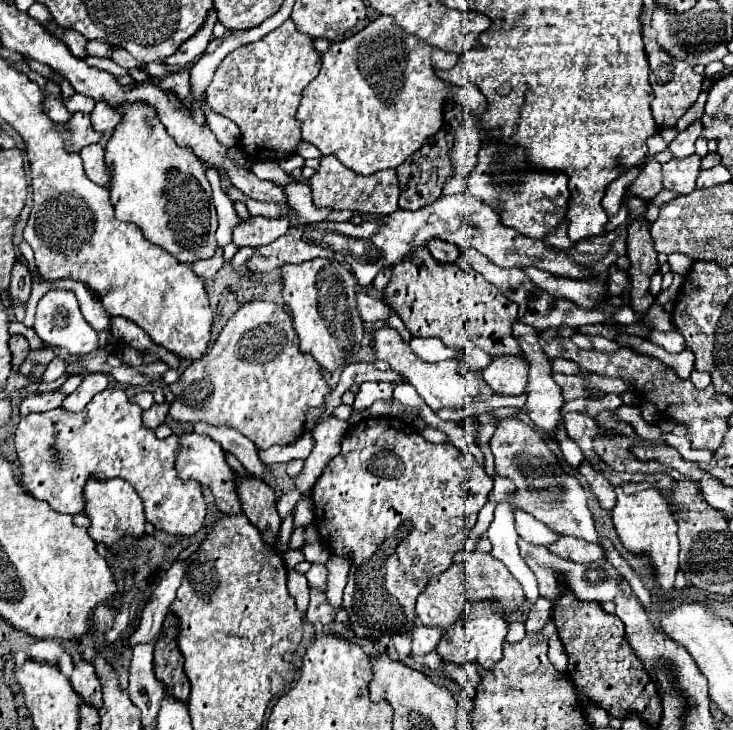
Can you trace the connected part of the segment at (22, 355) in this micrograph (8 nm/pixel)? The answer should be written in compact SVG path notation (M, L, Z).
M11 335L9 347L11 347L11 353L13 353L13 371L17 371L19 365L29 355L29 343L27 343L27 339L23 335Z

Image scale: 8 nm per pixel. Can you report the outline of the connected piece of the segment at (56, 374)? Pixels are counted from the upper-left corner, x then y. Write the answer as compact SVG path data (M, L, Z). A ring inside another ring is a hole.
M55 357L49 365L47 365L47 371L43 373L43 381L55 381L55 379L59 379L63 373L65 373L65 369L67 369L67 365L65 365L65 361L61 359L61 357Z

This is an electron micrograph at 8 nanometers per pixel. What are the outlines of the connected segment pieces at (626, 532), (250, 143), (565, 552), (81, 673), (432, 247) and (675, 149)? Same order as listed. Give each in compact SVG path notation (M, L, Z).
M615 487L617 505L611 511L613 527L623 547L635 555L647 555L651 559L651 567L655 569L655 583L669 593L677 575L677 555L679 555L679 539L677 539L677 521L671 515L671 509L665 497L657 489L643 489L633 495L625 495L621 487Z
M287 19L281 27L265 35L263 39L243 45L235 51L231 51L217 67L213 81L207 87L207 103L211 109L233 123L239 125L241 129L241 147L245 153L249 153L255 159L283 159L289 157L297 151L297 145L301 143L301 133L299 133L299 121L295 119L295 111L301 101L301 93L307 87L311 79L319 73L319 53L313 47L313 41L309 35L303 35L297 31L295 23Z
M559 537L547 549L551 553L559 555L561 559L571 559L575 563L593 563L593 561L603 559L603 555L605 555L601 545L593 545L593 543L587 543L577 537Z
M85 661L77 663L73 669L73 675L71 675L71 683L73 683L75 693L81 695L83 703L87 703L95 709L103 707L103 693L101 693L99 679L95 675L93 665L87 665Z
M433 239L429 245L427 245L427 249L431 251L431 255L433 255L433 259L437 261L437 263L455 263L455 259L459 257L459 249L453 245L453 243L445 243L445 241L441 241L441 239Z
M701 121L689 125L689 129L681 131L679 137L669 145L669 151L673 155L673 159L685 159L687 155L693 155L695 153L695 141L701 133Z

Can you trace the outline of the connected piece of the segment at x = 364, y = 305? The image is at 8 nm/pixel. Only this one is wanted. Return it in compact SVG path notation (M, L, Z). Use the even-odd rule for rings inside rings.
M357 293L357 303L359 303L359 313L361 319L365 323L373 323L373 321L389 321L391 313L395 313L391 309L391 305L385 303L385 299L381 297L371 297L367 293Z

